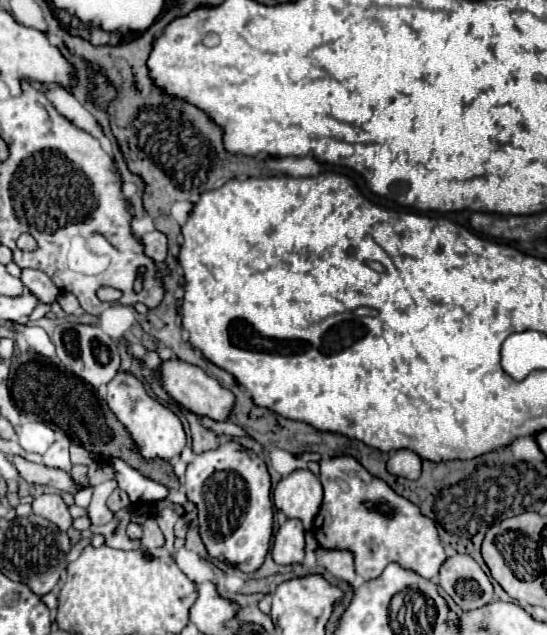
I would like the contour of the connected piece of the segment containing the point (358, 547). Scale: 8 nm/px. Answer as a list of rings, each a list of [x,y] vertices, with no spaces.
[[[354,456],[320,458],[320,482],[324,486],[324,500],[314,518],[312,532],[322,548],[350,552],[354,558],[356,576],[366,582],[376,580],[384,572],[384,568],[392,562],[400,564],[406,570],[416,572],[422,578],[436,580],[438,568],[442,566],[442,560],[446,560],[446,554],[438,540],[436,522],[430,520],[428,516],[424,516],[418,506],[414,506],[410,500],[398,496],[384,480],[372,476]]]

